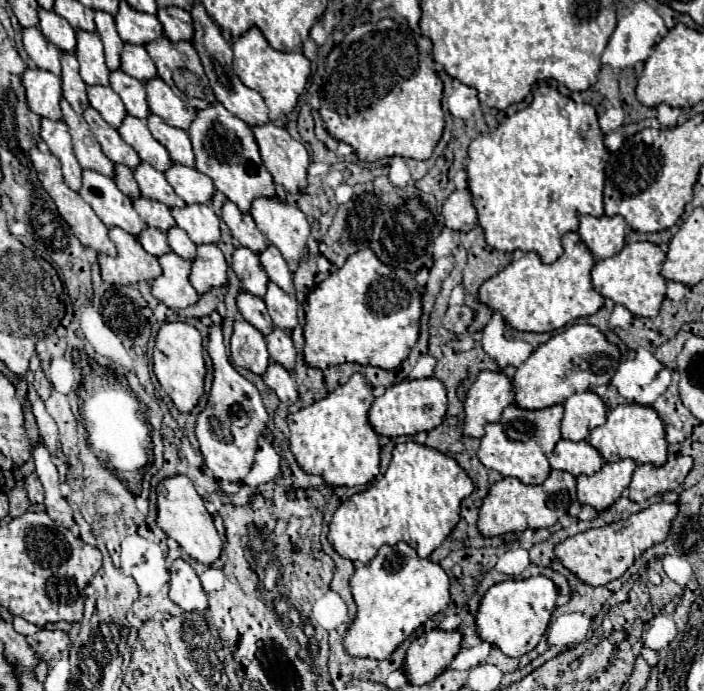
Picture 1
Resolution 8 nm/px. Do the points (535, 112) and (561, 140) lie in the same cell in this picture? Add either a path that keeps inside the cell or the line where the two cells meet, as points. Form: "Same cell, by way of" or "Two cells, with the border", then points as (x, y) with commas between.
Same cell, by way of (564, 132)

